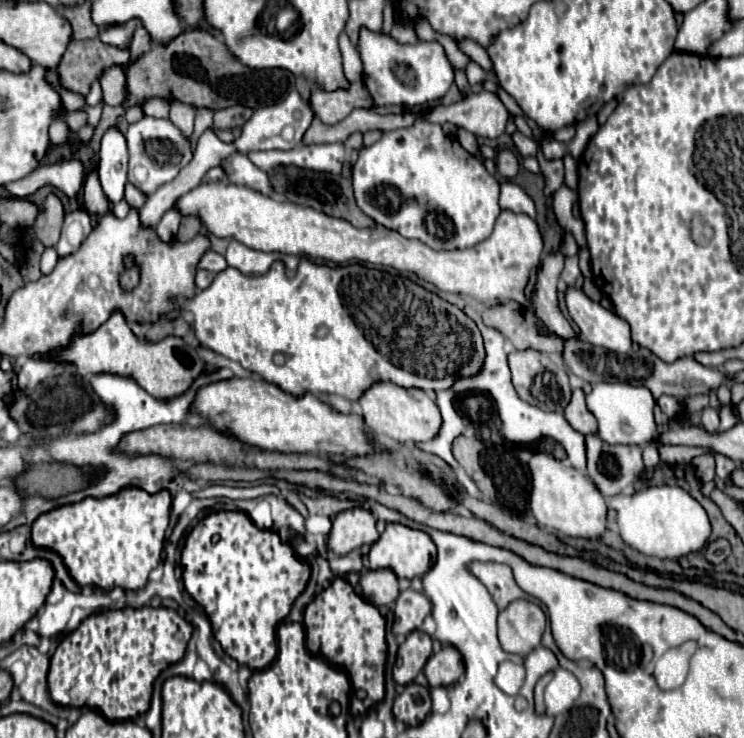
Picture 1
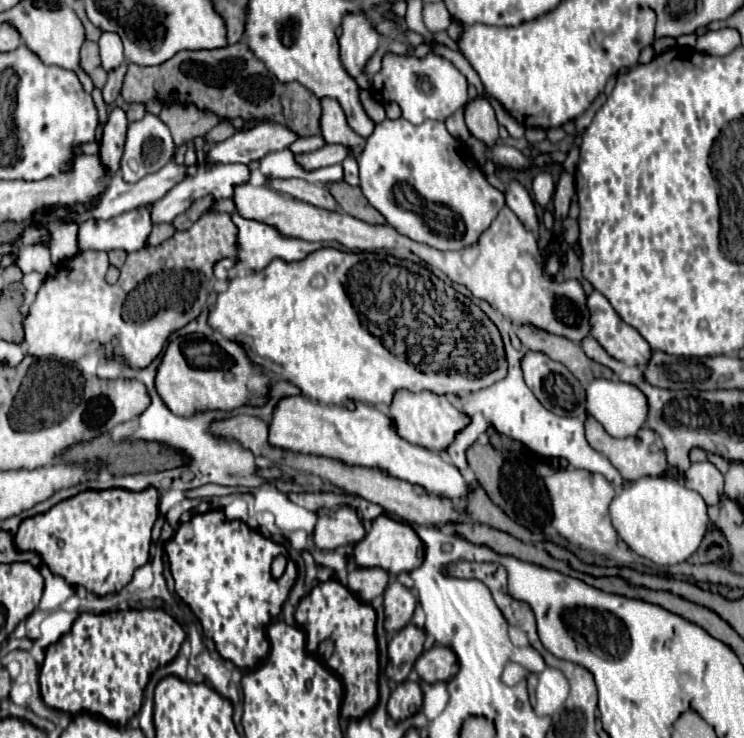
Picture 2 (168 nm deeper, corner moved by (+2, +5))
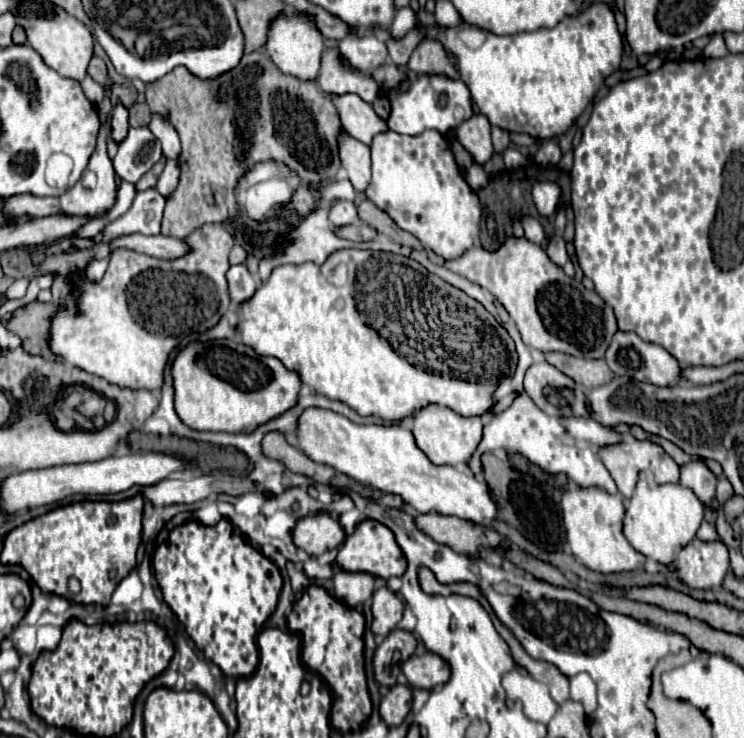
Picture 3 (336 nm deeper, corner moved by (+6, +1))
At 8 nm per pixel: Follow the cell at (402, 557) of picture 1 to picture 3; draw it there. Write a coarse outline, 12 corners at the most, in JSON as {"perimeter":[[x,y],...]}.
{"perimeter":[[364,520],[338,548],[348,572],[386,580],[408,566],[394,532]]}

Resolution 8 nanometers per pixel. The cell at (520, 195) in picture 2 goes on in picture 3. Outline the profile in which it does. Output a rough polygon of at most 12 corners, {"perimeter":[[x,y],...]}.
{"perimeter":[[522,216],[524,236],[534,244],[542,244],[544,230],[532,216]]}

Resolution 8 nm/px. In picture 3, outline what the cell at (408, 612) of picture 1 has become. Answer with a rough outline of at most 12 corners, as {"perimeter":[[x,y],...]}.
{"perimeter":[[386,586],[374,592],[372,632],[390,634],[404,602]]}

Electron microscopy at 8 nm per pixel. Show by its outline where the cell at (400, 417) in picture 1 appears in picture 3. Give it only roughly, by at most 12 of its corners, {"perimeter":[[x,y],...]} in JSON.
{"perimeter":[[428,404],[410,414],[416,446],[434,464],[466,464],[480,416]]}

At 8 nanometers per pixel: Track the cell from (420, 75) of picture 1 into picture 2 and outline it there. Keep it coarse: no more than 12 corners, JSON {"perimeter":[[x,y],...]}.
{"perimeter":[[386,54],[372,98],[412,124],[468,102],[446,58]]}

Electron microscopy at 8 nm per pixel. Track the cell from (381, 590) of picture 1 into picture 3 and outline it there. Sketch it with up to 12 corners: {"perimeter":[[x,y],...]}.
{"perimeter":[[364,572],[334,574],[334,596],[350,608],[374,594]]}

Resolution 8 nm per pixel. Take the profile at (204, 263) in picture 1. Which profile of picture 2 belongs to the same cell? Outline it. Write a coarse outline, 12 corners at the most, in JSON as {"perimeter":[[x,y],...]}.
{"perimeter":[[224,258],[214,266],[220,282],[228,282],[230,268],[236,266],[236,258]]}

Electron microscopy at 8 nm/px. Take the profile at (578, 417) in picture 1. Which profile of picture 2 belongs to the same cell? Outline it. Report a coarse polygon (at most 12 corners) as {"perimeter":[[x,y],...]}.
{"perimeter":[[586,418],[588,444],[624,480],[668,470],[664,448],[650,428],[612,438]]}

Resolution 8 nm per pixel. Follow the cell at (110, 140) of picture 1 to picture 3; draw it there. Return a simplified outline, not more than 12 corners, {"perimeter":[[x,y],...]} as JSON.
{"perimeter":[[116,106],[110,118],[114,142],[128,134],[128,110]]}

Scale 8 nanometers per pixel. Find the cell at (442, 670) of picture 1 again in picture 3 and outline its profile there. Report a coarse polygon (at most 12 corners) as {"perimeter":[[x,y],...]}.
{"perimeter":[[438,654],[412,656],[402,666],[410,686],[432,690],[450,678]]}

